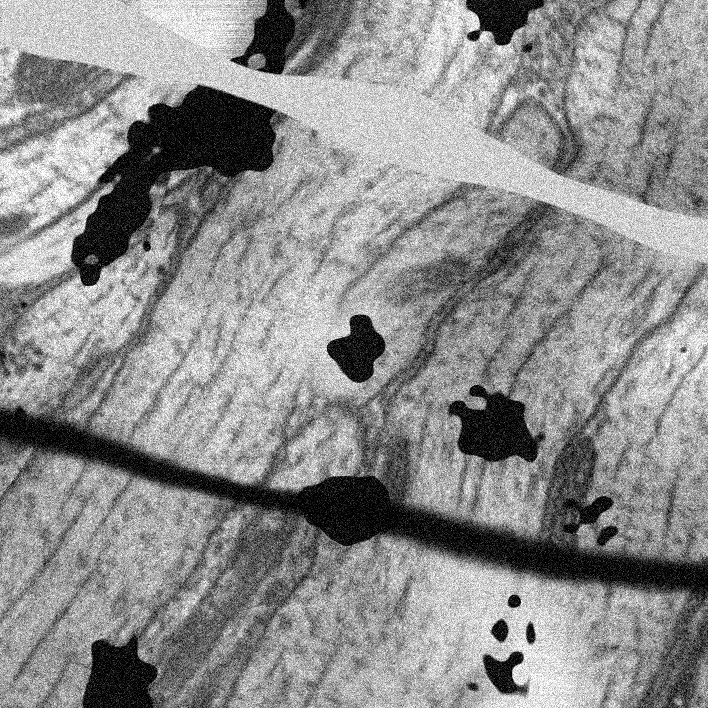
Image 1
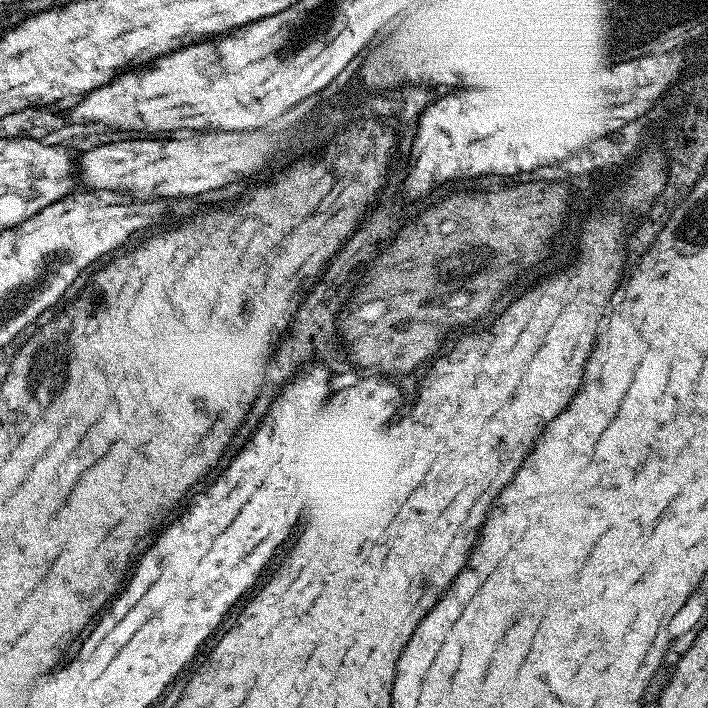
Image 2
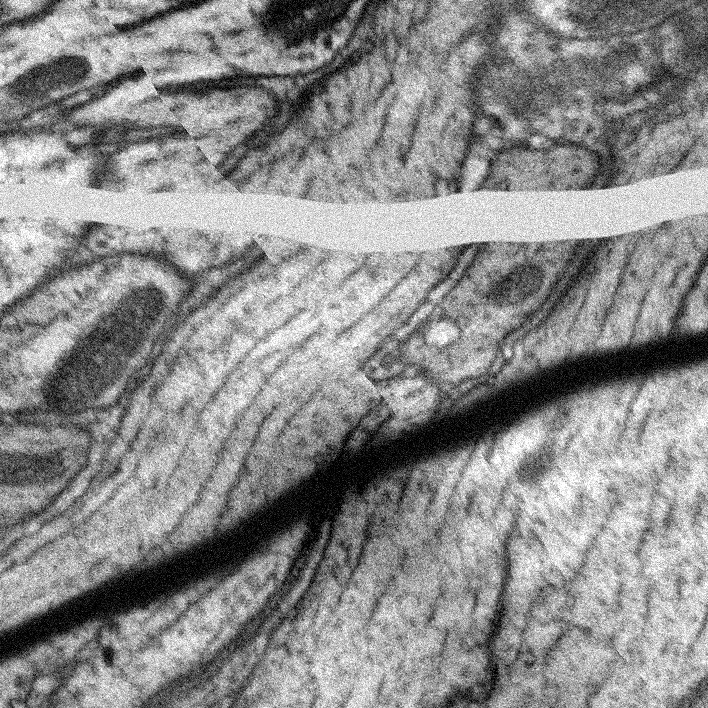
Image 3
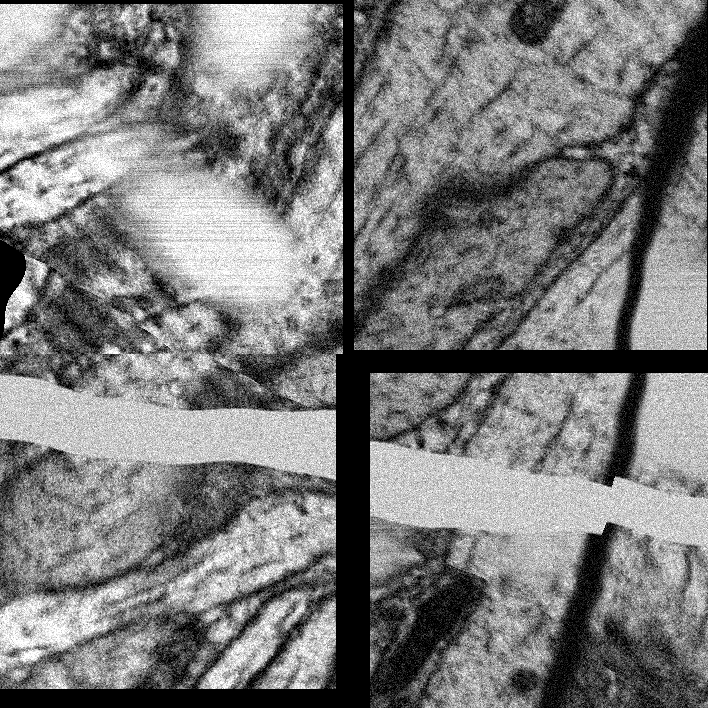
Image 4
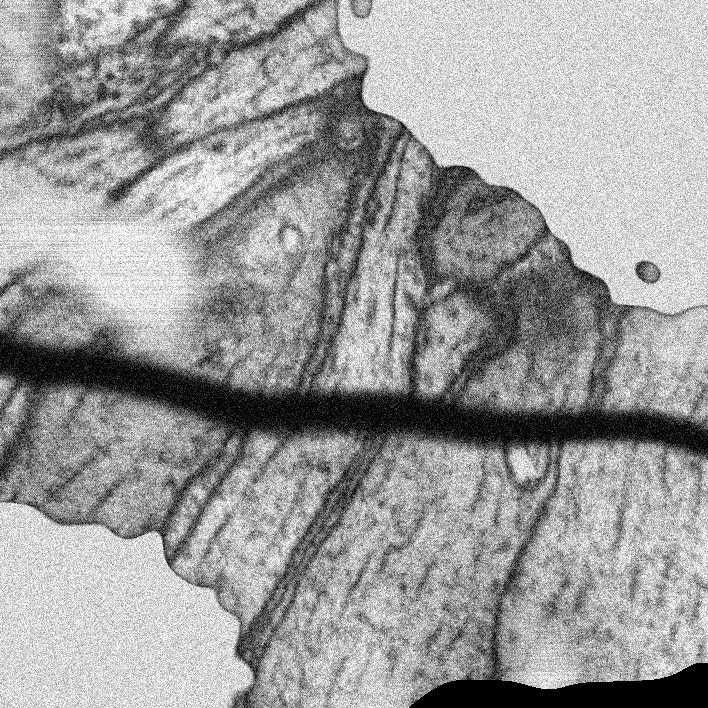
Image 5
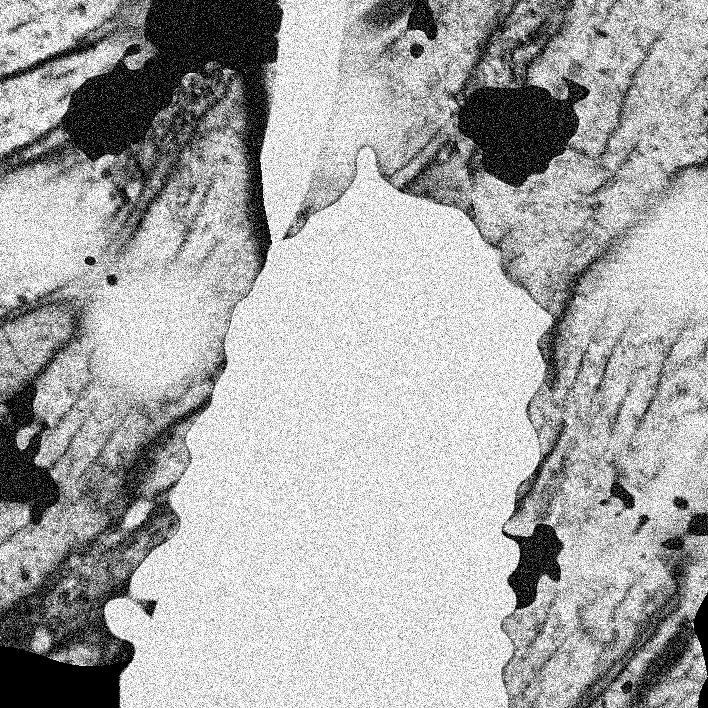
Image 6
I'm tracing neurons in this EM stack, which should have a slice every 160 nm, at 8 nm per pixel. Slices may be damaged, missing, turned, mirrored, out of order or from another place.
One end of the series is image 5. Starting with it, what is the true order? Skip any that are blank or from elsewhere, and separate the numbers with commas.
5, 2, 3, 1, 6, 4

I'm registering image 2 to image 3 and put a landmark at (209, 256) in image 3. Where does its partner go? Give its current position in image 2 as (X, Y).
(119, 214)

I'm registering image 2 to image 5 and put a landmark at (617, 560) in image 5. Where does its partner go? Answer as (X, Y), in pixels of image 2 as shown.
(493, 679)

